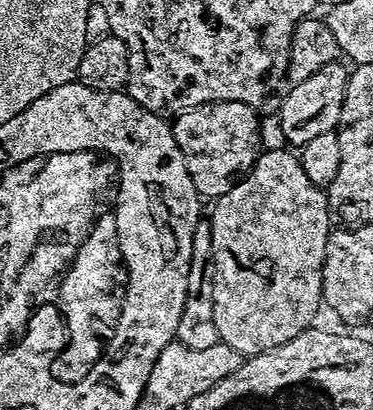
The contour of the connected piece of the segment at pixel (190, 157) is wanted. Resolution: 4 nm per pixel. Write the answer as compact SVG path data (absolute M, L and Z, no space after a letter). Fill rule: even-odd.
M223 100L190 108L173 117L176 146L180 146L180 154L184 154L184 166L188 166L192 186L196 186L199 197L217 198L228 194L232 186L253 170L262 148L259 119L259 113L252 106Z

